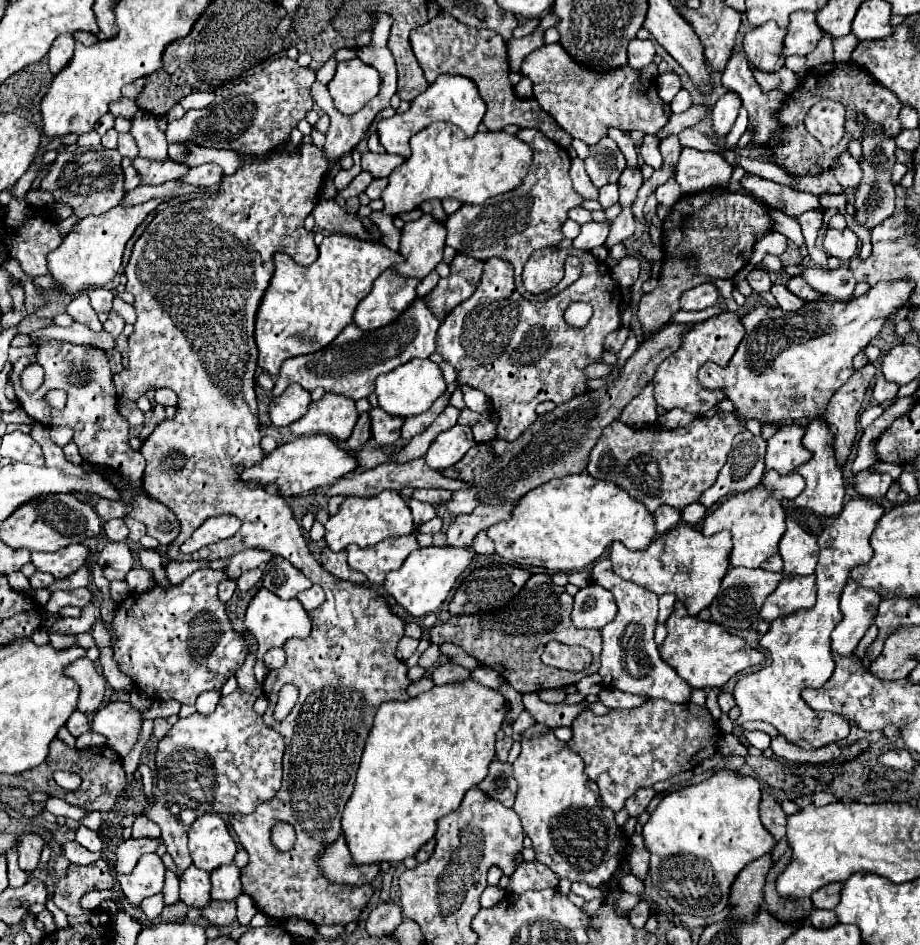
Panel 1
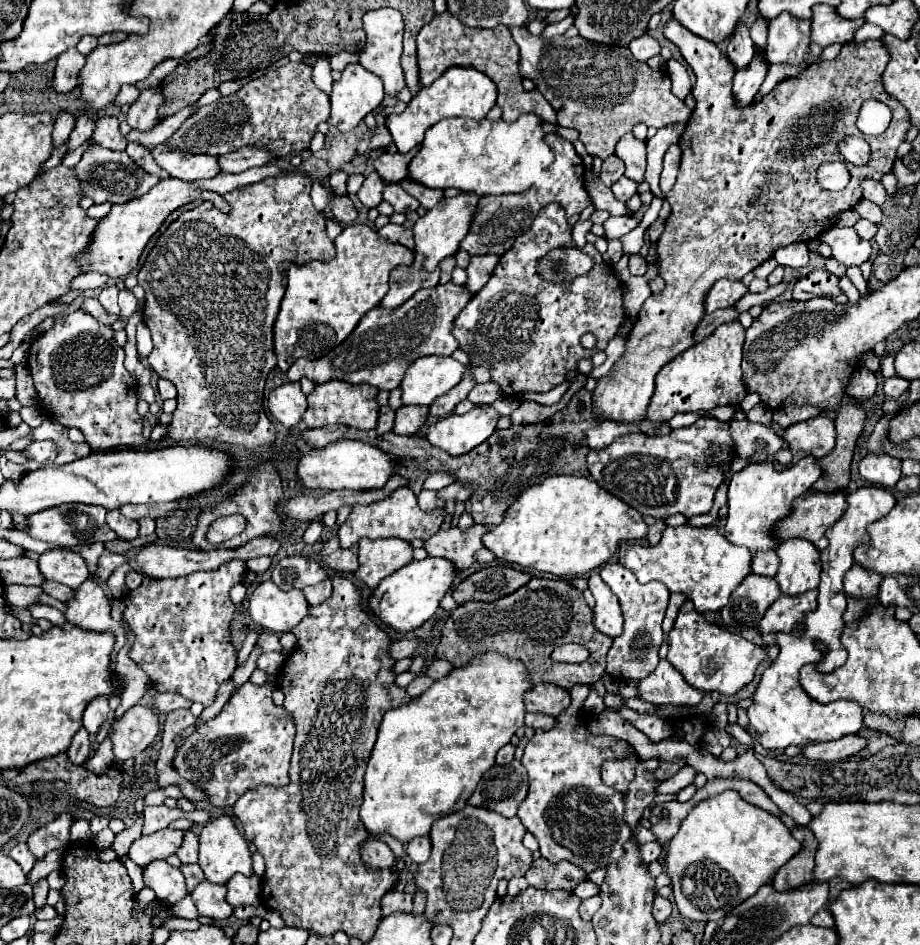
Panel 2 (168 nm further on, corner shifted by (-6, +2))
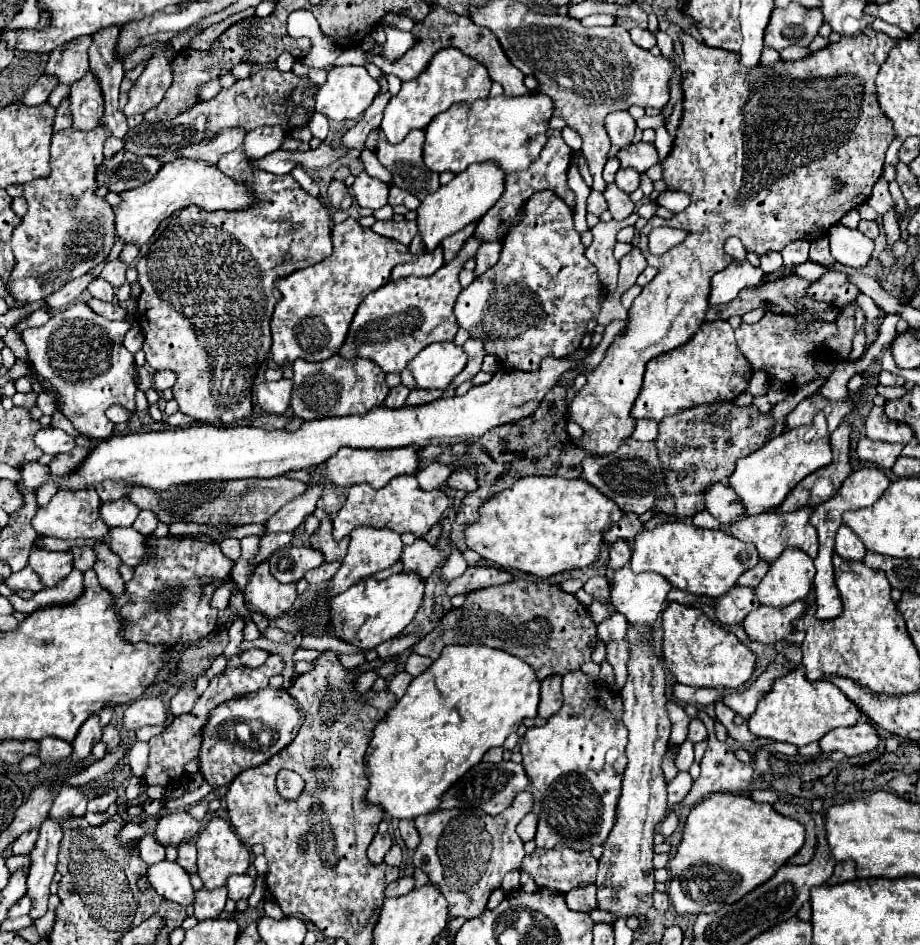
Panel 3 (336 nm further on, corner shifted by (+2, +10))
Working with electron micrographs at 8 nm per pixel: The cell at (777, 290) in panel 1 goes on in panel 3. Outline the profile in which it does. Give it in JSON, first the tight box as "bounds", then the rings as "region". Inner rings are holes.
{"bounds":[760,251,782,273],"region":[[[768,251],[764,255],[760,255],[760,269],[764,273],[772,273],[772,271],[778,271],[782,265],[782,255],[776,253],[776,251]]]}

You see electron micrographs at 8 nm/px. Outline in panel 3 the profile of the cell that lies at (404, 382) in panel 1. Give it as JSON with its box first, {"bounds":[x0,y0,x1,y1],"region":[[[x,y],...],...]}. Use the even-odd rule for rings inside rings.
{"bounds":[408,341,466,389],"region":[[[450,341],[432,343],[416,355],[408,369],[416,379],[418,389],[446,389],[452,379],[466,367],[466,351]]]}

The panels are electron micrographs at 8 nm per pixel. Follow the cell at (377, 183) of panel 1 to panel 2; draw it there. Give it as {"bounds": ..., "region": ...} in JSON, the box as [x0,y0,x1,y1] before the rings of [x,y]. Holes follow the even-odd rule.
{"bounds":[384,183,420,213],"region":[[[388,183],[386,185],[386,189],[384,189],[384,201],[388,201],[394,207],[394,211],[400,211],[400,213],[414,211],[420,205],[412,195],[408,195],[400,187],[400,183]]]}

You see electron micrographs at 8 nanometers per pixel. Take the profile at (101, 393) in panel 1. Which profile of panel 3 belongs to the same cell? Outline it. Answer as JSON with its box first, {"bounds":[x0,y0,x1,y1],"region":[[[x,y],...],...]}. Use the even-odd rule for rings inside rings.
{"bounds":[22,303,136,441],"region":[[[86,303],[52,313],[50,321],[42,327],[26,327],[22,339],[28,347],[28,359],[34,371],[52,381],[54,389],[62,395],[62,413],[74,427],[92,439],[104,441],[112,435],[114,423],[106,419],[110,405],[122,405],[134,411],[136,393],[136,363],[134,355],[124,347],[124,335],[132,329],[130,321],[108,321],[94,313]]]}

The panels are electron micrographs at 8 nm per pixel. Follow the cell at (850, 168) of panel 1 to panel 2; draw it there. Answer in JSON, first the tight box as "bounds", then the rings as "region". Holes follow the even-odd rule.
{"bounds":[860,177,886,205],"region":[[[862,177],[860,187],[862,187],[862,199],[868,199],[876,205],[882,205],[886,201],[886,189],[882,187],[880,181],[876,181],[872,177]]]}

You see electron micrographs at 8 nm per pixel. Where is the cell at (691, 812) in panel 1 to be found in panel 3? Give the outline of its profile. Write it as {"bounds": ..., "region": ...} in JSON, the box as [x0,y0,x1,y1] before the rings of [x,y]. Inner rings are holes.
{"bounds":[670,793,804,915],"region":[[[714,793],[704,803],[696,805],[684,825],[682,843],[674,859],[670,859],[670,899],[672,907],[680,915],[698,915],[698,913],[712,913],[726,905],[736,903],[756,887],[764,885],[776,871],[794,857],[800,847],[804,845],[804,827],[774,811],[768,803],[756,803],[750,797],[730,795],[730,793]]]}

